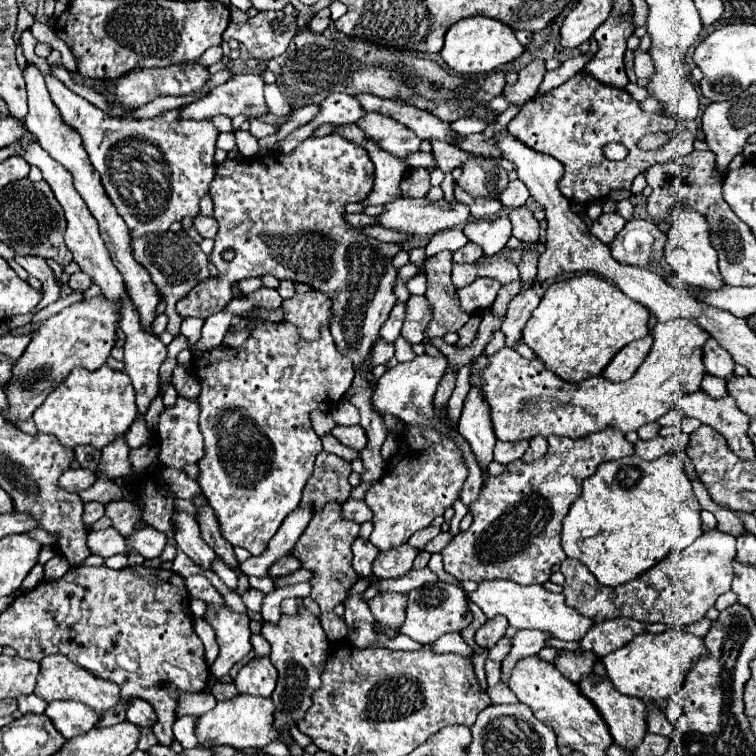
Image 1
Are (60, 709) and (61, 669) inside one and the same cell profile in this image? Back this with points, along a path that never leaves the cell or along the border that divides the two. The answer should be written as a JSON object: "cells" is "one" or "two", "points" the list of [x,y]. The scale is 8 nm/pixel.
{"cells":"two","points":[[48,703],[55,700],[82,702],[90,706],[91,710],[94,710],[102,717]]}

